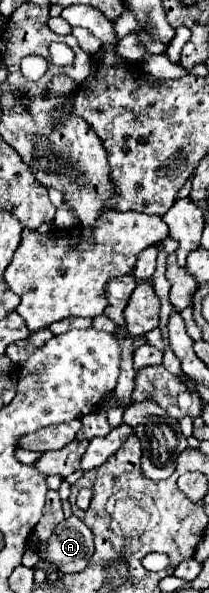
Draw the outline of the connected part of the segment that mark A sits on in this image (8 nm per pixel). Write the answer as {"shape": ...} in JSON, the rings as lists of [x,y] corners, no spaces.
{"shape":[[[69,517],[53,531],[53,535],[37,545],[43,561],[53,563],[61,573],[83,571],[93,555],[93,533],[79,517]]]}

